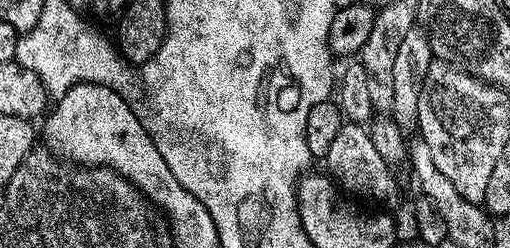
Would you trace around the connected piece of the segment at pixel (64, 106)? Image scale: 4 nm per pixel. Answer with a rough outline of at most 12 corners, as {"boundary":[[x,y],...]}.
{"boundary":[[73,87],[42,142],[145,194],[166,167],[121,91]]}

